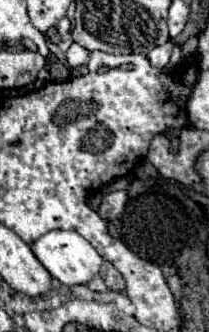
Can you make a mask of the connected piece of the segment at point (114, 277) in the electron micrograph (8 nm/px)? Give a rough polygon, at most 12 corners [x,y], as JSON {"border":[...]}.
{"border":[[108,262],[100,276],[112,292],[124,290],[122,274]]}

